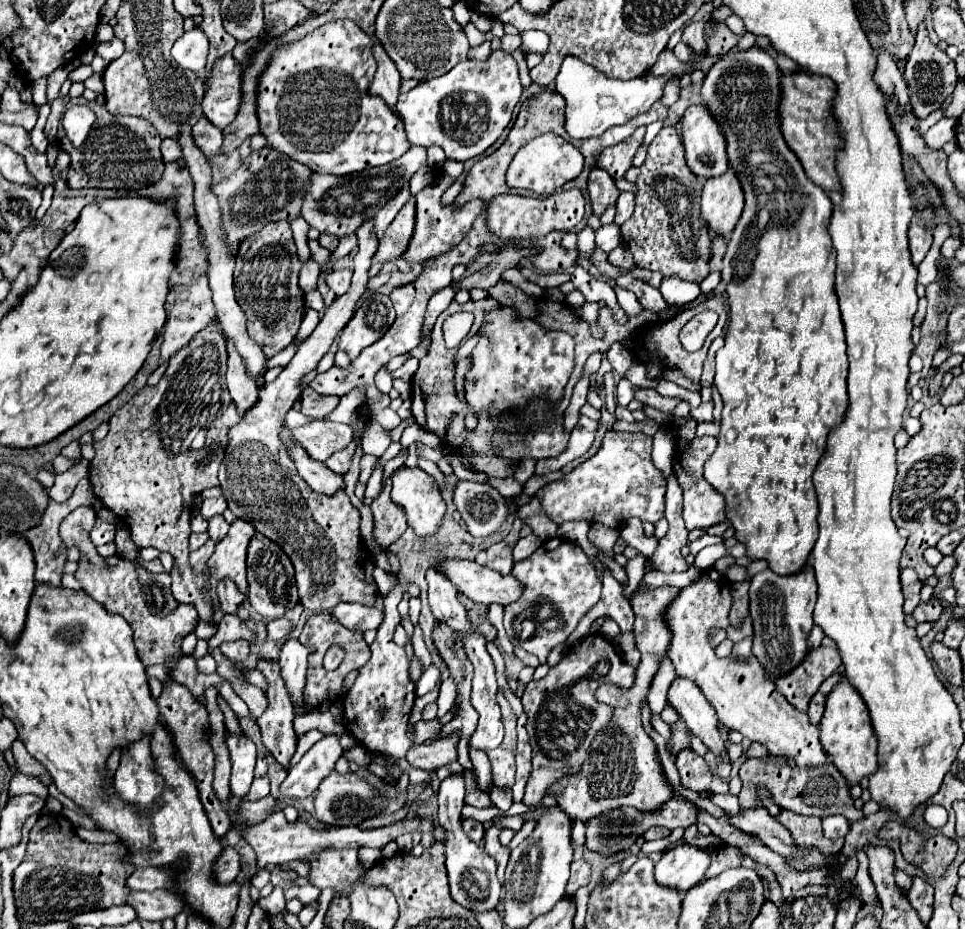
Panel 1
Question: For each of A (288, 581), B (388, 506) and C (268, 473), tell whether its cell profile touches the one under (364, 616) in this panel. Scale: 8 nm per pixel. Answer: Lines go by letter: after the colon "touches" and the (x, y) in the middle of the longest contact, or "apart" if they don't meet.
A: apart
B: apart
C: touches (353, 602)

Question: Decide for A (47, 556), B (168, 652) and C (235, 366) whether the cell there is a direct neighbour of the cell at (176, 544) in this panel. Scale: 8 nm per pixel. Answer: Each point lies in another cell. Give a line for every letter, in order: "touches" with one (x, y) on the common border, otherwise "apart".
A: touches (92, 490)
B: touches (194, 608)
C: touches (225, 380)

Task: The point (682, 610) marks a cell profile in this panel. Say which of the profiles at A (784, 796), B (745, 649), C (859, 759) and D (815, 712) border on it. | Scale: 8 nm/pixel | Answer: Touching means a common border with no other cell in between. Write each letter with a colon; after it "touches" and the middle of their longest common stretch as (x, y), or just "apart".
A: touches (795, 762)
B: touches (742, 658)
C: touches (820, 742)
D: touches (809, 719)

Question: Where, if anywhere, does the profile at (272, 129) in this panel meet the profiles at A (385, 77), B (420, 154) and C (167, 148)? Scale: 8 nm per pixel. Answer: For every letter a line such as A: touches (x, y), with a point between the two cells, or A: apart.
A: touches (372, 81)
B: touches (361, 170)
C: apart

